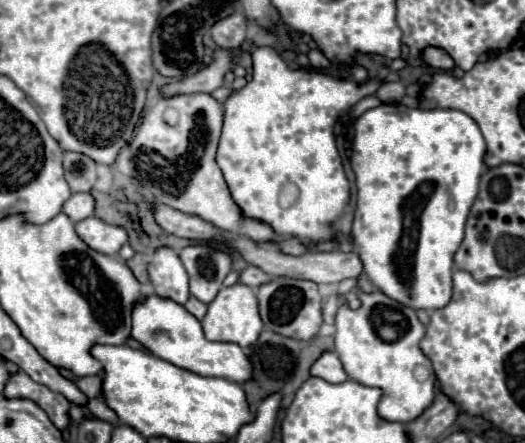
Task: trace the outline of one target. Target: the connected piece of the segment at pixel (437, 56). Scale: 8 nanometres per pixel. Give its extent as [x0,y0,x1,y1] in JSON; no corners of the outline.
[421,47,455,71]

